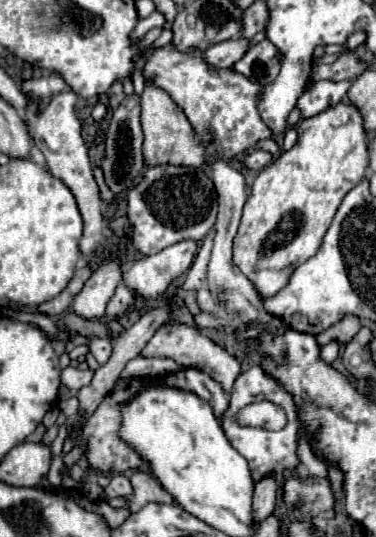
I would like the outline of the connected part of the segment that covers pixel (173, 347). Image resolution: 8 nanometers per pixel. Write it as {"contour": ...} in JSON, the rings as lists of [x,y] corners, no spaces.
{"contour":[[[168,322],[162,328],[158,328],[158,332],[150,338],[148,346],[142,350],[142,356],[164,356],[164,358],[176,360],[184,368],[198,368],[204,374],[208,374],[212,380],[216,380],[226,394],[232,392],[234,382],[240,374],[240,364],[234,354],[226,352],[222,346],[214,344],[210,338],[198,334],[194,328],[184,326],[184,324],[170,324]]]}

